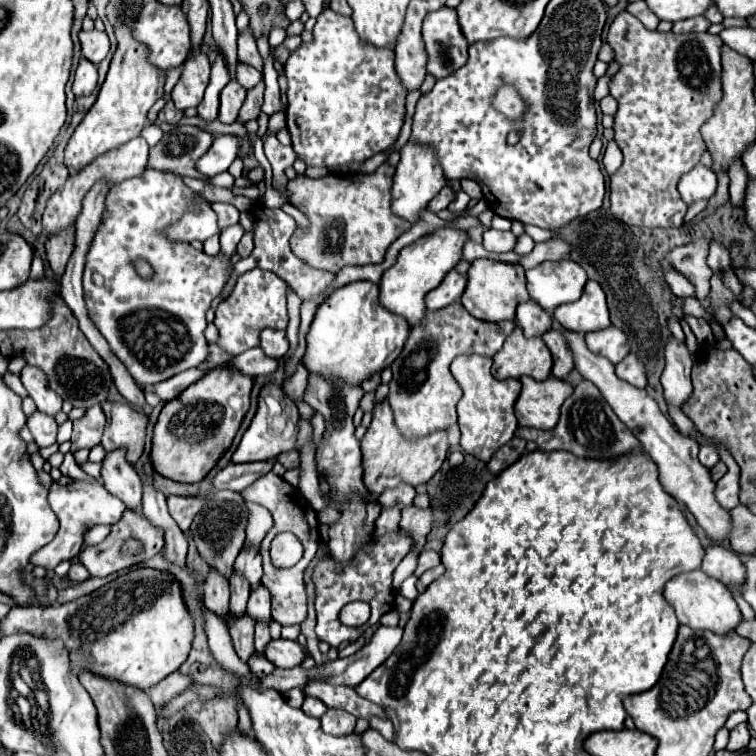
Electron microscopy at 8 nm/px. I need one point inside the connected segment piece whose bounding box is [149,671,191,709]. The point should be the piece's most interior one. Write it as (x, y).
(172, 684)

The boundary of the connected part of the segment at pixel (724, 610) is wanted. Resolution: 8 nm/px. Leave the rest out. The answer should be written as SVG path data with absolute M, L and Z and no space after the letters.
M701 569L673 577L665 585L665 597L673 605L679 623L695 631L713 631L715 635L727 635L735 631L737 625L743 621L743 615L733 599L733 593L717 579L705 575Z

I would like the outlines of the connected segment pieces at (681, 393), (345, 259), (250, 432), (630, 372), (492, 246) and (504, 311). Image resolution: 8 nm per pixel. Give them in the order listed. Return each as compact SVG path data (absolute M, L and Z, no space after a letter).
M671 335L665 345L665 371L661 375L661 385L665 389L665 399L675 407L681 407L693 391L691 367L693 359L687 345Z
M381 165L371 175L343 175L343 177L297 177L287 183L289 203L297 207L307 219L307 229L297 229L291 237L293 253L315 269L337 273L345 265L381 263L389 245L411 223L399 219L391 211L391 179L395 167Z
M267 383L267 385L263 387L263 391L265 391L267 395L273 395L273 397L275 397L275 395L283 395L283 397L281 397L281 399L285 401L285 403L283 403L283 411L281 411L281 415L277 415L277 417L271 421L271 425L269 425L269 421L267 421L267 405L265 405L265 403L259 403L259 409L257 409L257 413L255 413L255 417L253 417L249 429L245 431L245 435L243 435L243 439L241 439L241 443L239 443L239 447L237 447L237 451L233 453L233 463L269 461L269 459L279 457L279 455L285 453L285 451L293 451L293 449L295 449L297 433L299 433L299 411L297 411L295 403L281 391L281 387L277 389L277 387L271 387L271 385Z
M629 353L621 363L615 365L617 369L617 375L619 379L643 389L647 385L647 371L645 371L645 365L643 361L635 355L635 353Z
M487 229L483 235L483 247L487 251L493 253L507 253L513 251L517 243L517 237L511 231L495 231L495 229Z
M475 259L467 271L467 289L461 297L463 307L477 319L487 321L505 321L515 319L515 307L523 301L529 301L525 287L525 269L521 265L501 263L493 259Z

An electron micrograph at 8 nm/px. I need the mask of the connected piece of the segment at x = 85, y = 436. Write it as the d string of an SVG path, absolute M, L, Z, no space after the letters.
M99 405L85 411L81 419L73 421L73 435L71 435L71 451L77 449L91 449L101 443L101 435L105 429L105 415Z

